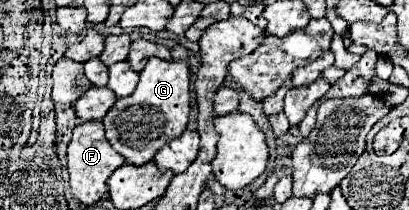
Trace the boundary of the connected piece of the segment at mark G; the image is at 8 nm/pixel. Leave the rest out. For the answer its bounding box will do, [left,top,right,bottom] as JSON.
[104,58,190,166]

